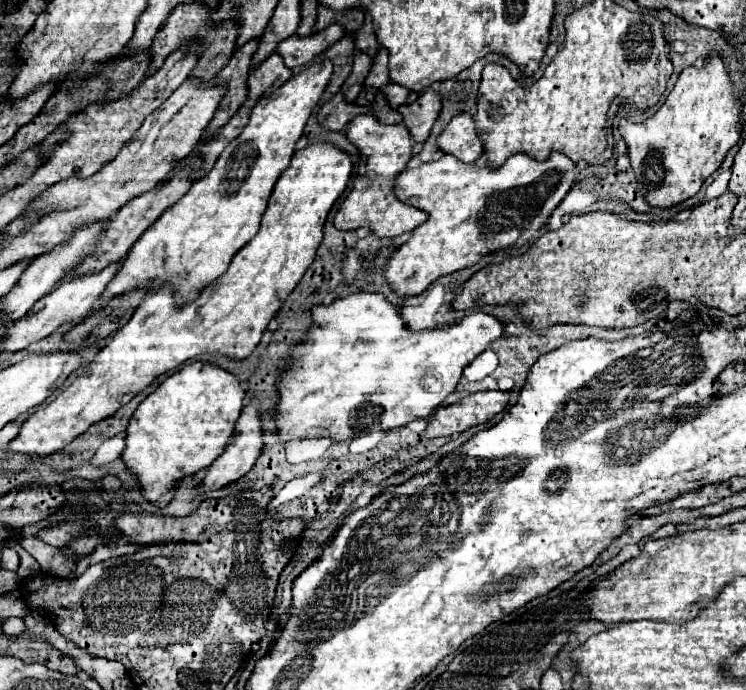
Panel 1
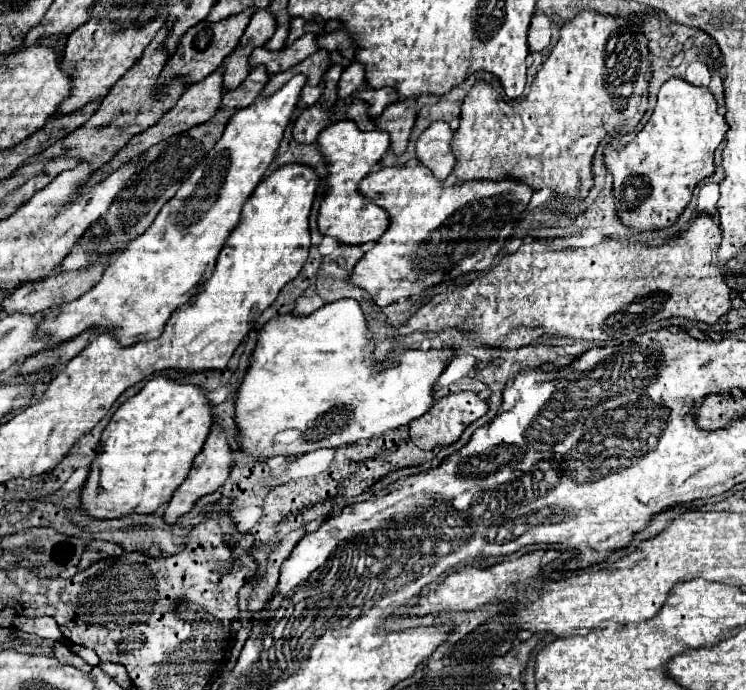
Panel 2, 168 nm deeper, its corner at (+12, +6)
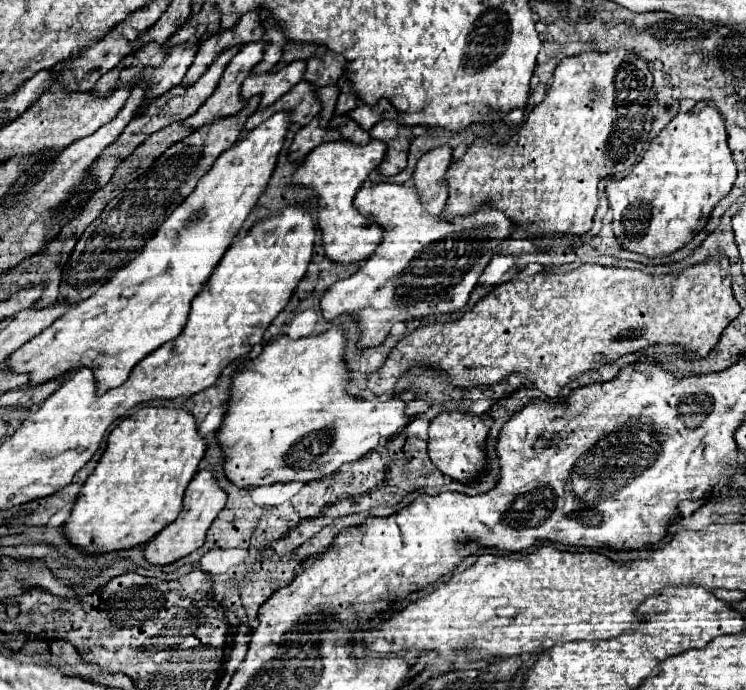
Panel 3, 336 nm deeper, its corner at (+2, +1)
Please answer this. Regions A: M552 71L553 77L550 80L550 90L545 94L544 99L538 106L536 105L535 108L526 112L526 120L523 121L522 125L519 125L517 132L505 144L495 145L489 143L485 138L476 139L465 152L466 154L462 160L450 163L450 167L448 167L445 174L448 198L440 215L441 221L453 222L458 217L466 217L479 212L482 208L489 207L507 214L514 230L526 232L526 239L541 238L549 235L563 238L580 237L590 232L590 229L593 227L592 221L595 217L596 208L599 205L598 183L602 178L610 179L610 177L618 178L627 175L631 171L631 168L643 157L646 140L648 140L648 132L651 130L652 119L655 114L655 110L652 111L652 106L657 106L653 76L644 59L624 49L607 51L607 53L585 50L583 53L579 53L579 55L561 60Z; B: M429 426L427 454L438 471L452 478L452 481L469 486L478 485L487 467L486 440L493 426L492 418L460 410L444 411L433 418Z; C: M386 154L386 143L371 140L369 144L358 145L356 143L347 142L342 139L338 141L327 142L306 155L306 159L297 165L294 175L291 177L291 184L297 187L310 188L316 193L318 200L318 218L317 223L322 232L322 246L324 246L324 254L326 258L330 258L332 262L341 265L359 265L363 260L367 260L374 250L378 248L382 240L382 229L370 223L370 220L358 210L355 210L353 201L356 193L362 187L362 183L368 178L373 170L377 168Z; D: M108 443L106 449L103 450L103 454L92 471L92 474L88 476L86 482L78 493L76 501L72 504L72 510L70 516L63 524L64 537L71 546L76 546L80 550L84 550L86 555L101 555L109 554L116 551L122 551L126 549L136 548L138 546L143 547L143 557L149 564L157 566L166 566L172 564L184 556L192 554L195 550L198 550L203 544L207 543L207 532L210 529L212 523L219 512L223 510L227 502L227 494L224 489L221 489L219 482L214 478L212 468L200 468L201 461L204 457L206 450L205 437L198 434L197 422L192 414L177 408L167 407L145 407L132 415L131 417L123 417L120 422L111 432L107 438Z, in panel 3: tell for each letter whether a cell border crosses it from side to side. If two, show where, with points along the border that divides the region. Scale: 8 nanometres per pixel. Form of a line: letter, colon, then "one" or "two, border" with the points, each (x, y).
A: one
B: one
C: one
D: two, border (200, 468), (193, 475), (183, 492), (182, 507), (177, 516), (142, 546)

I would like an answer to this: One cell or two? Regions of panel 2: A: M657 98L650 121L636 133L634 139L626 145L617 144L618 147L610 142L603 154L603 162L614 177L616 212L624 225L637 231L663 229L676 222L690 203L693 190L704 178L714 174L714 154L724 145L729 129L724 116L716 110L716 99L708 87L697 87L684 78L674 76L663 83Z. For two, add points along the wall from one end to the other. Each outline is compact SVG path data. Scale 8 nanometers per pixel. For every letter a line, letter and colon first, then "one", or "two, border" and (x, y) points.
A: one

